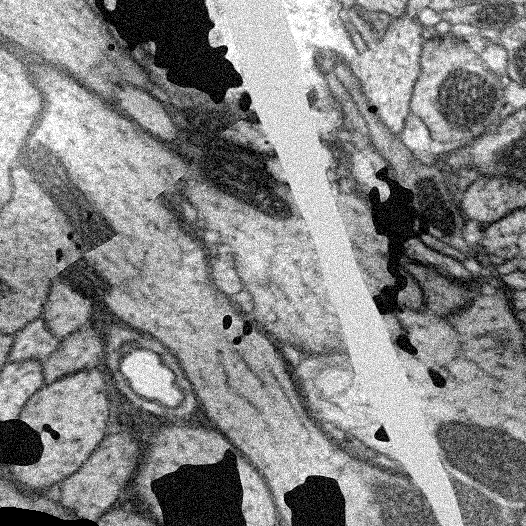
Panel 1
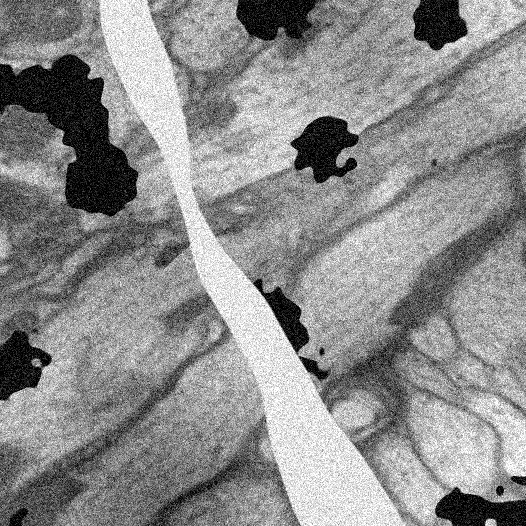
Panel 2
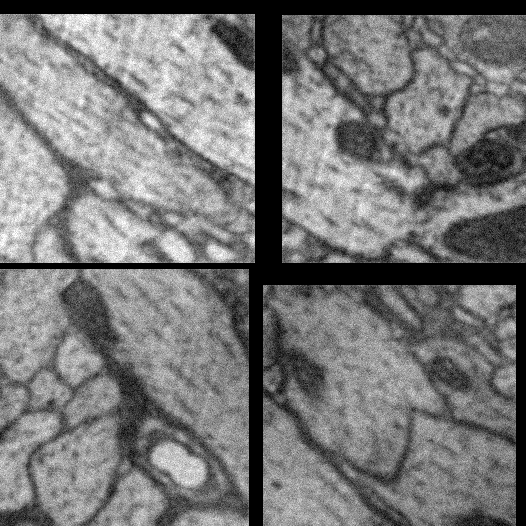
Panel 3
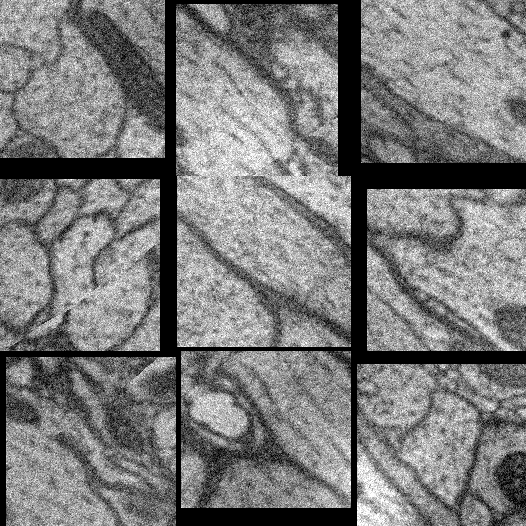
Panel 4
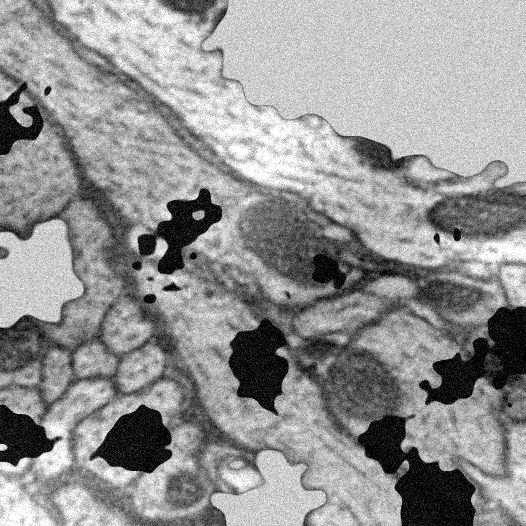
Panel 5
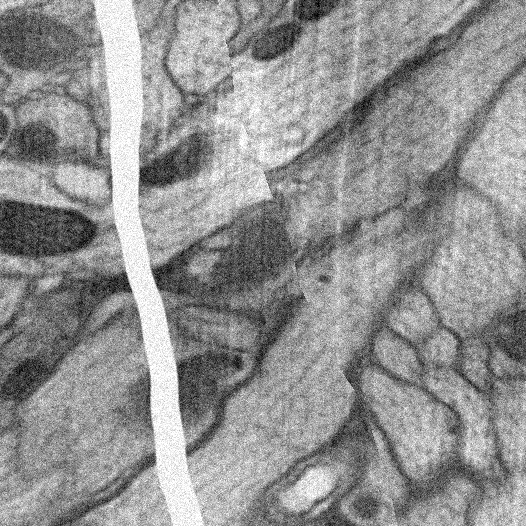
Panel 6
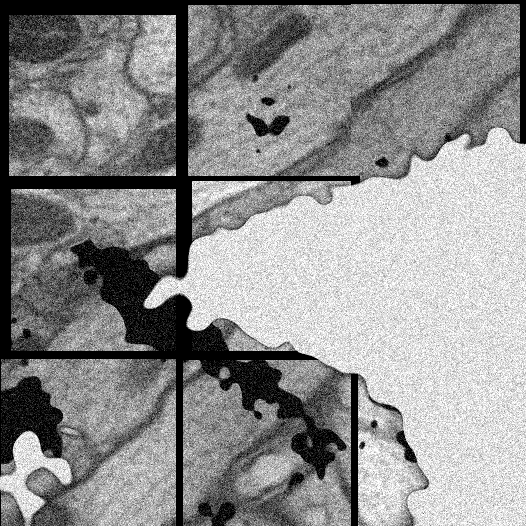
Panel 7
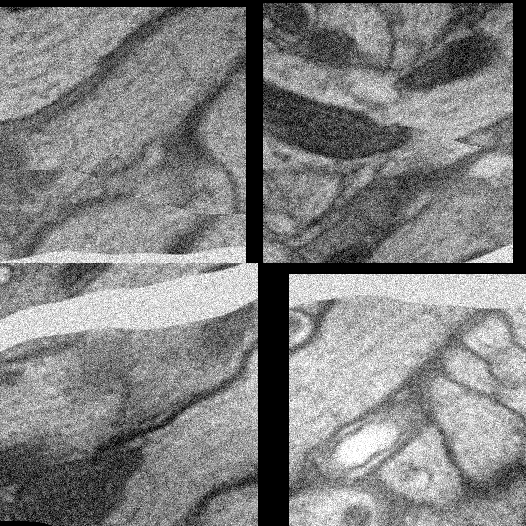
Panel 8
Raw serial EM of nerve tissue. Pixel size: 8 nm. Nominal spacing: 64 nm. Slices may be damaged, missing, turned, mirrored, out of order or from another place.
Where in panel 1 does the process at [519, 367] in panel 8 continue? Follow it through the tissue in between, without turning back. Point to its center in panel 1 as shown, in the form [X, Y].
[34, 342]

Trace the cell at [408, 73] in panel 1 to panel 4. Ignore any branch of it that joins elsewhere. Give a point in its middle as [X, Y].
[441, 450]

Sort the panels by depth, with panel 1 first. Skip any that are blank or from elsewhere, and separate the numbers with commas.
1, 4, 2, 3, 7, 8, 6, 5

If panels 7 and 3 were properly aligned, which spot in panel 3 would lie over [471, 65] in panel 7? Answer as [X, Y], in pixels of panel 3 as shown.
[26, 58]

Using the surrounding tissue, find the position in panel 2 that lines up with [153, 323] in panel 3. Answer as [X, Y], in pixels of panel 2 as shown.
[366, 289]

